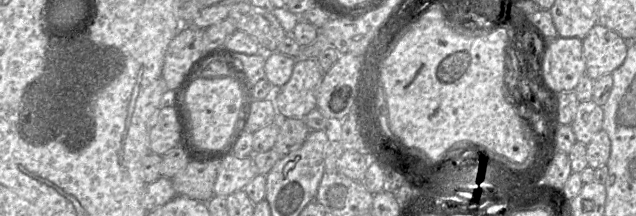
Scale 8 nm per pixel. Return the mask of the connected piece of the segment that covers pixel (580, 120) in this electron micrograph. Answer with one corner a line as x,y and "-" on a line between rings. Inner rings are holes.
592,100
580,102
571,124
576,140
588,145
602,129
603,109

